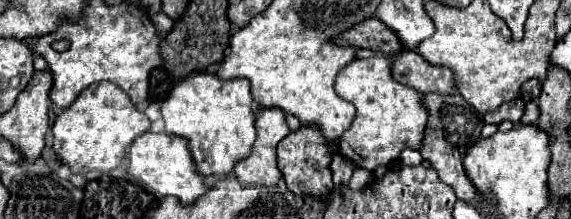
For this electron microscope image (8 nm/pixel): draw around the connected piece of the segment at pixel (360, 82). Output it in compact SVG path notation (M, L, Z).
M385 54L355 60L339 72L335 82L335 92L357 108L351 128L339 138L339 152L365 170L397 160L405 148L419 150L425 136L427 108L423 106L423 96L411 86L399 84L391 76L391 64L391 58Z

